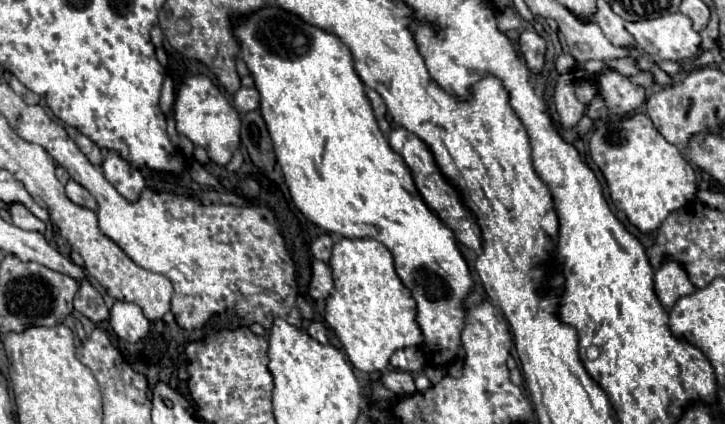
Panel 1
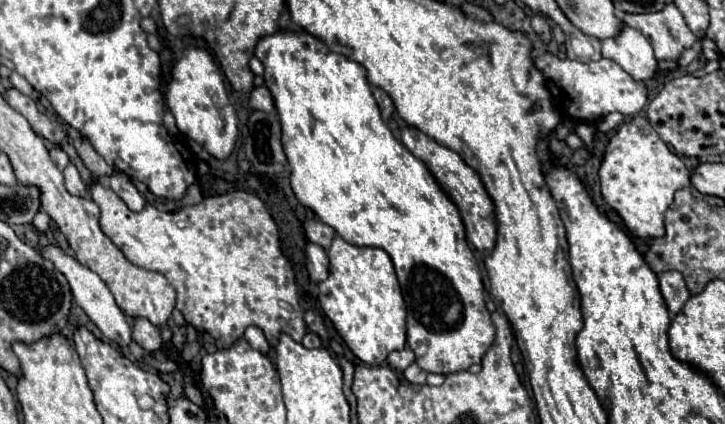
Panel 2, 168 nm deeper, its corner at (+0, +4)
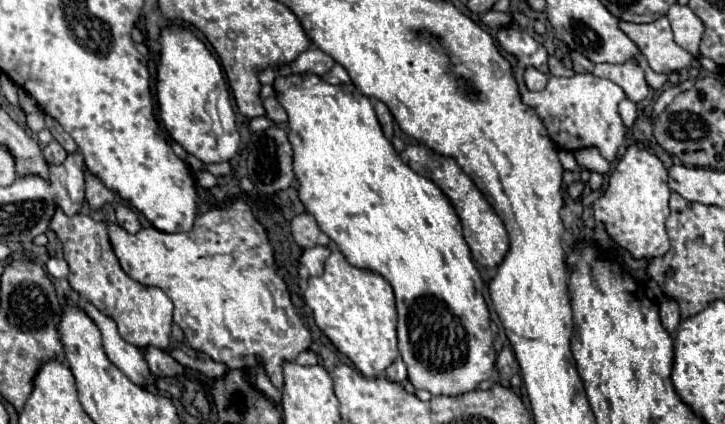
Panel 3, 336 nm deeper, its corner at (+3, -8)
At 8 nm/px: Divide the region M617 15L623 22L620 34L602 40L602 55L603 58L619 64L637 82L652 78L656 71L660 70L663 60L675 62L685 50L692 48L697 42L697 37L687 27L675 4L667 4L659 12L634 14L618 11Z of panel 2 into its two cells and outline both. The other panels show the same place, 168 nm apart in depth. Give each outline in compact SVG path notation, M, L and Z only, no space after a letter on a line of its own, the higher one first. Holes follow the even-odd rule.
M667 4L663 10L653 13L617 12L618 18L625 25L638 30L653 47L658 62L671 60L670 63L688 48L692 48L697 37L687 24L675 4Z
M625 23L618 36L602 40L602 55L619 64L637 82L652 78L660 70L651 43L641 32Z

